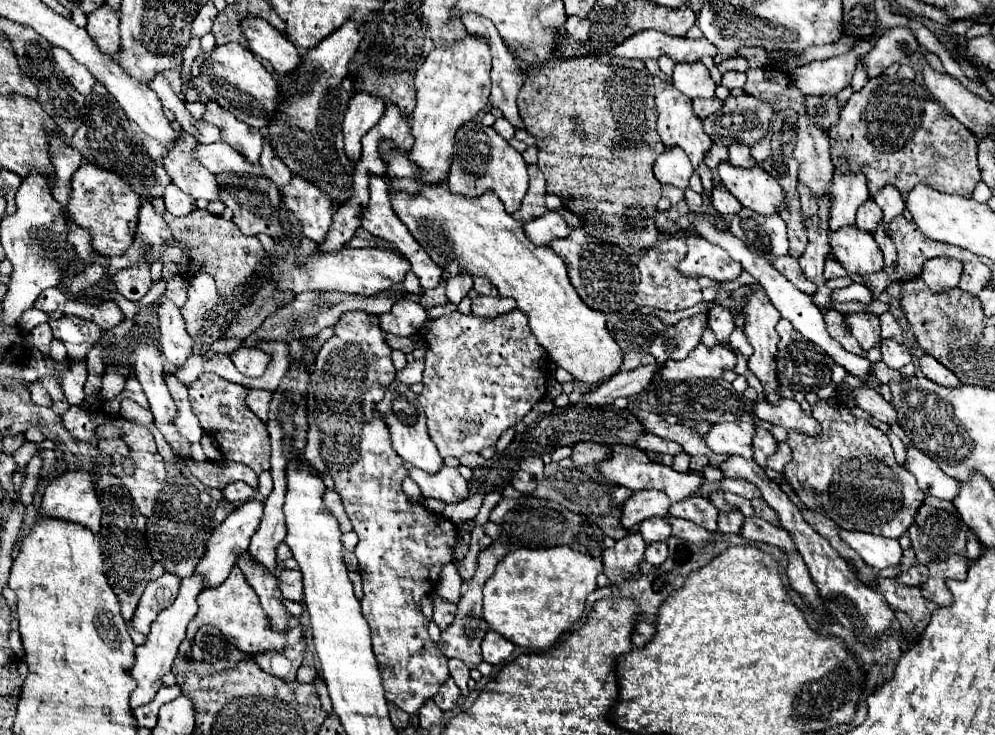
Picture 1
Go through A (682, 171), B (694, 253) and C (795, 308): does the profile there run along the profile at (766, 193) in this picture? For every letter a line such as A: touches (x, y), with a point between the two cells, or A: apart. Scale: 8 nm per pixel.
A: apart
B: apart
C: apart

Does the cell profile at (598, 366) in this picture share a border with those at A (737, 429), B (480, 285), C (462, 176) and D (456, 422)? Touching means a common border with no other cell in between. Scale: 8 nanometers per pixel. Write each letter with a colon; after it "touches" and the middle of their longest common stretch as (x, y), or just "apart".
A: apart
B: touches (488, 282)
C: touches (480, 195)
D: touches (532, 332)

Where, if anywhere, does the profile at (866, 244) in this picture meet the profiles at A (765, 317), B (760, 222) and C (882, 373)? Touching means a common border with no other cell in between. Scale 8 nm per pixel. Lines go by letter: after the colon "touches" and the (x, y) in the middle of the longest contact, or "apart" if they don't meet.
A: apart
B: apart
C: apart

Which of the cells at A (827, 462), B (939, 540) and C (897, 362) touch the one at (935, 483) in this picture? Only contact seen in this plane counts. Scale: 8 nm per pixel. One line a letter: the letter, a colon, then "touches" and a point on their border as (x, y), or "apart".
A: touches (916, 481)
B: touches (939, 498)
C: apart

